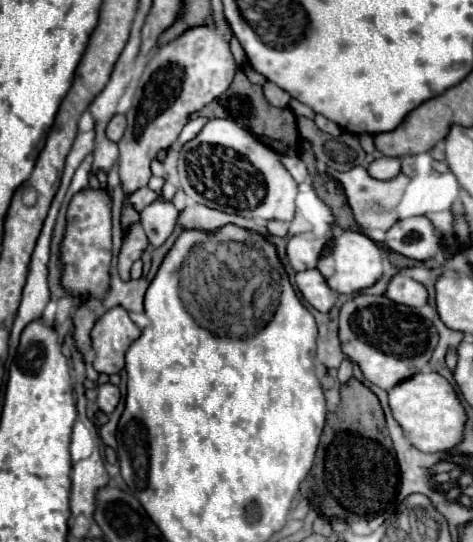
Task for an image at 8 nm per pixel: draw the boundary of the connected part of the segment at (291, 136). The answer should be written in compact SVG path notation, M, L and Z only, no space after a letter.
M238 67L236 77L232 81L232 85L212 103L208 103L204 109L200 109L198 113L194 113L190 119L194 117L206 117L206 119L214 119L214 117L224 117L224 119L232 119L238 125L244 125L256 139L260 139L264 145L272 147L276 153L284 153L288 157L296 157L298 155L298 129L296 129L296 117L290 109L278 109L274 105L270 105L262 93L260 85L252 85L248 81L248 77L244 75L242 67Z

